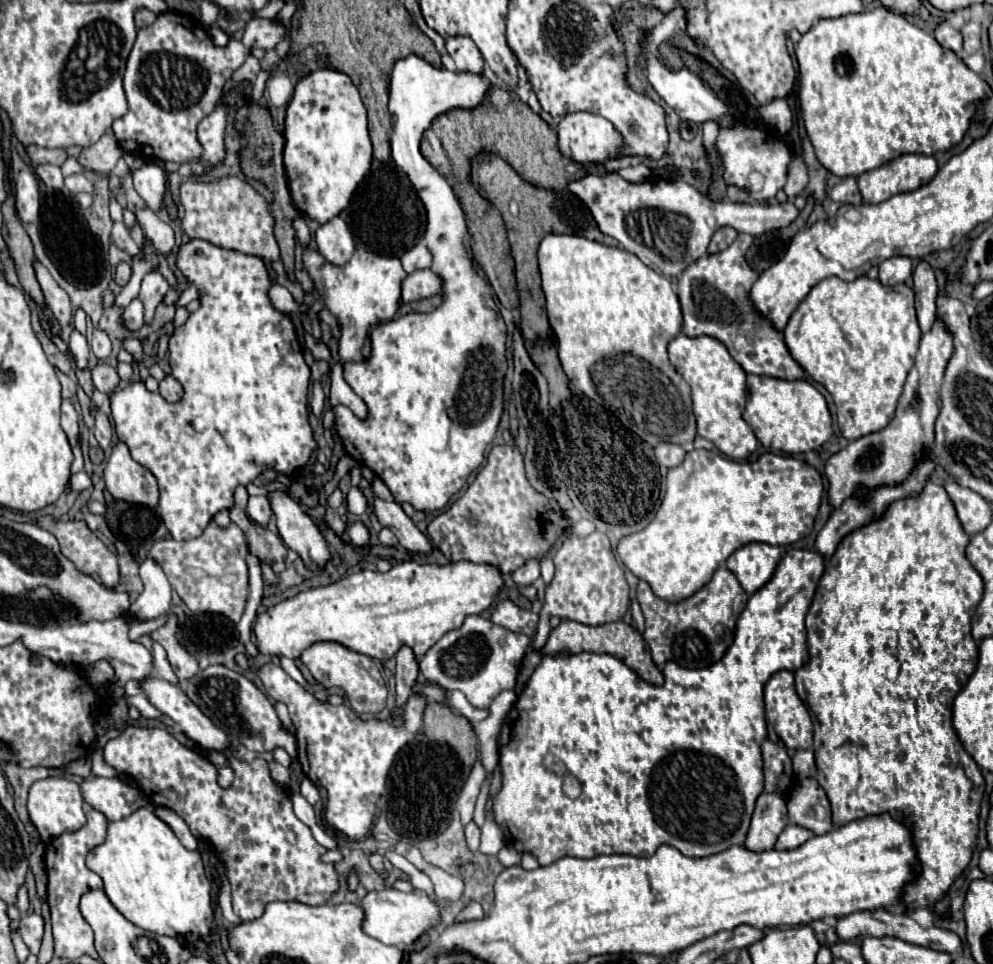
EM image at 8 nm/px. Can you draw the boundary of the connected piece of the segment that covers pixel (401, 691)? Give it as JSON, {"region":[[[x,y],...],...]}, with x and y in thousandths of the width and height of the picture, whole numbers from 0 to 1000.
{"region":[[[405,671],[399,679],[399,729],[393,742],[399,754],[405,754],[407,750],[407,731],[417,717],[419,702],[421,702],[421,688],[415,675],[411,675],[411,671]]]}

